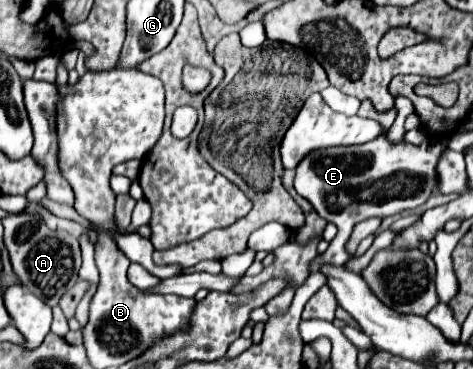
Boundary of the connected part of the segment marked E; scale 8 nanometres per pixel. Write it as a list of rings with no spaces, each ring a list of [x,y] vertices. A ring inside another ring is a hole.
[[[445,137],[435,139],[425,139],[421,145],[391,145],[387,139],[373,139],[365,145],[351,145],[351,147],[325,147],[307,153],[301,163],[295,169],[295,191],[305,197],[313,209],[329,223],[337,225],[337,235],[329,243],[329,249],[325,251],[325,263],[337,263],[345,265],[351,255],[347,253],[345,245],[351,237],[353,227],[369,217],[389,217],[405,209],[415,209],[421,203],[429,199],[429,195],[435,193],[437,189],[437,179],[435,179],[435,165],[439,159],[441,149],[447,145]]]

